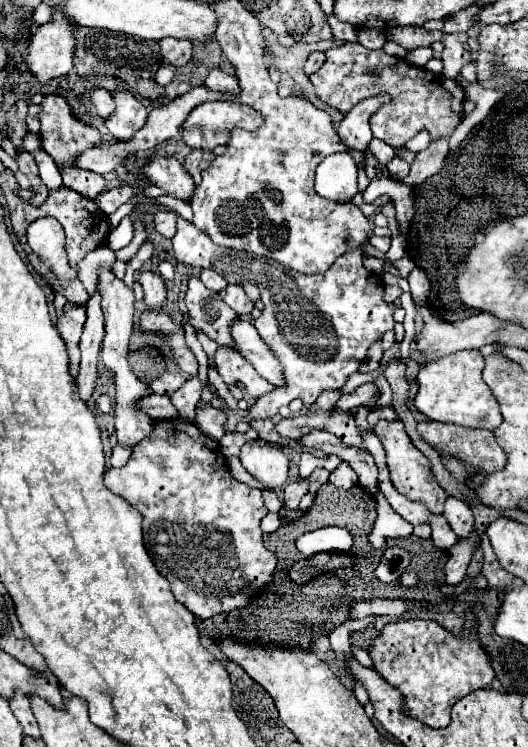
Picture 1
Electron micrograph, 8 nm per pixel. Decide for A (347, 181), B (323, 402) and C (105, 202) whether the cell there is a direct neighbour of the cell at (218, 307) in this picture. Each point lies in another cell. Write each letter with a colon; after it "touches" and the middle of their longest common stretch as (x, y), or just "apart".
A: apart
B: apart
C: apart

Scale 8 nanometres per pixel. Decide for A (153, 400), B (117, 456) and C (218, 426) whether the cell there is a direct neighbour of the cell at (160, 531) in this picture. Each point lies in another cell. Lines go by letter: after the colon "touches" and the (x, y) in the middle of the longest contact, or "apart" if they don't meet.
A: touches (165, 418)
B: touches (125, 464)
C: touches (204, 433)

